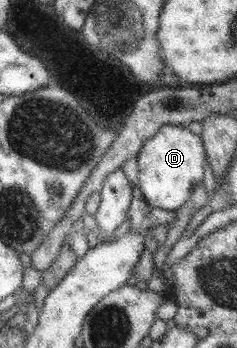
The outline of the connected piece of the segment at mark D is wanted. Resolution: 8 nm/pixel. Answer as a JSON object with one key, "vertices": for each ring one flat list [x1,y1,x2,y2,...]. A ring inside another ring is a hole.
{"vertices":[[164,124,146,140,137,155,138,188,144,200,154,208,175,211,190,196,192,189,203,179,205,150,200,135,192,134,182,125]]}

